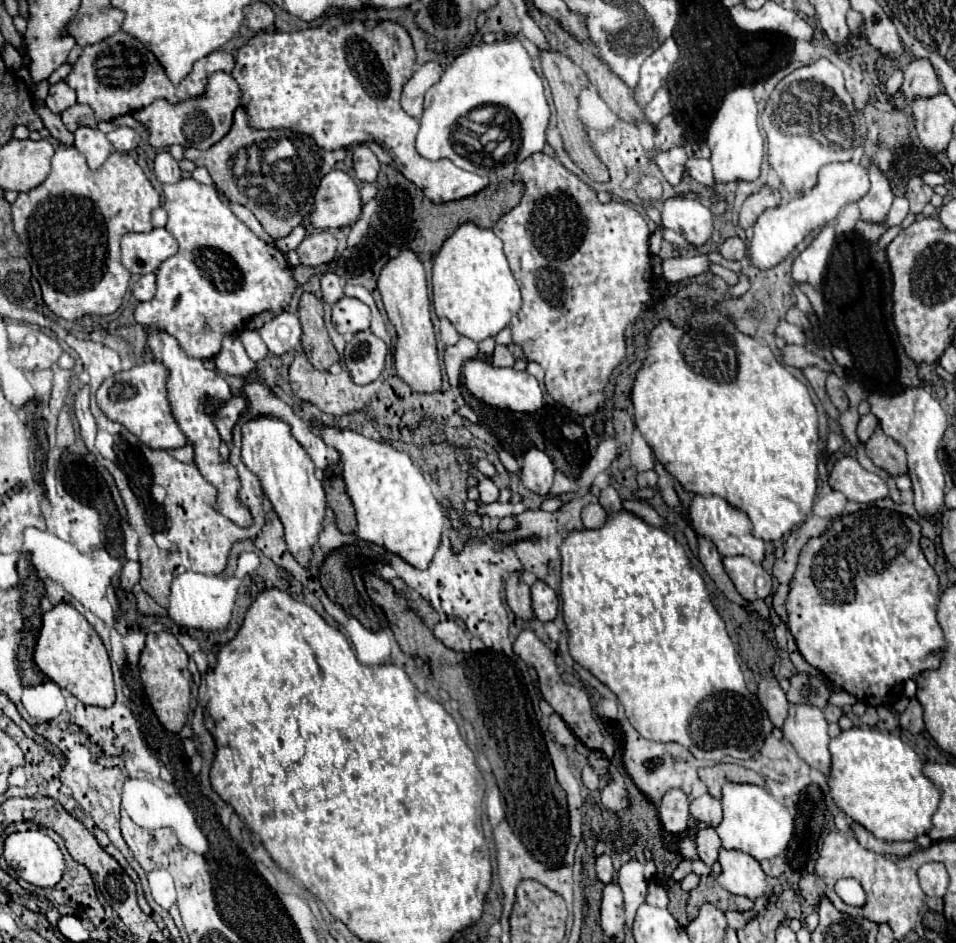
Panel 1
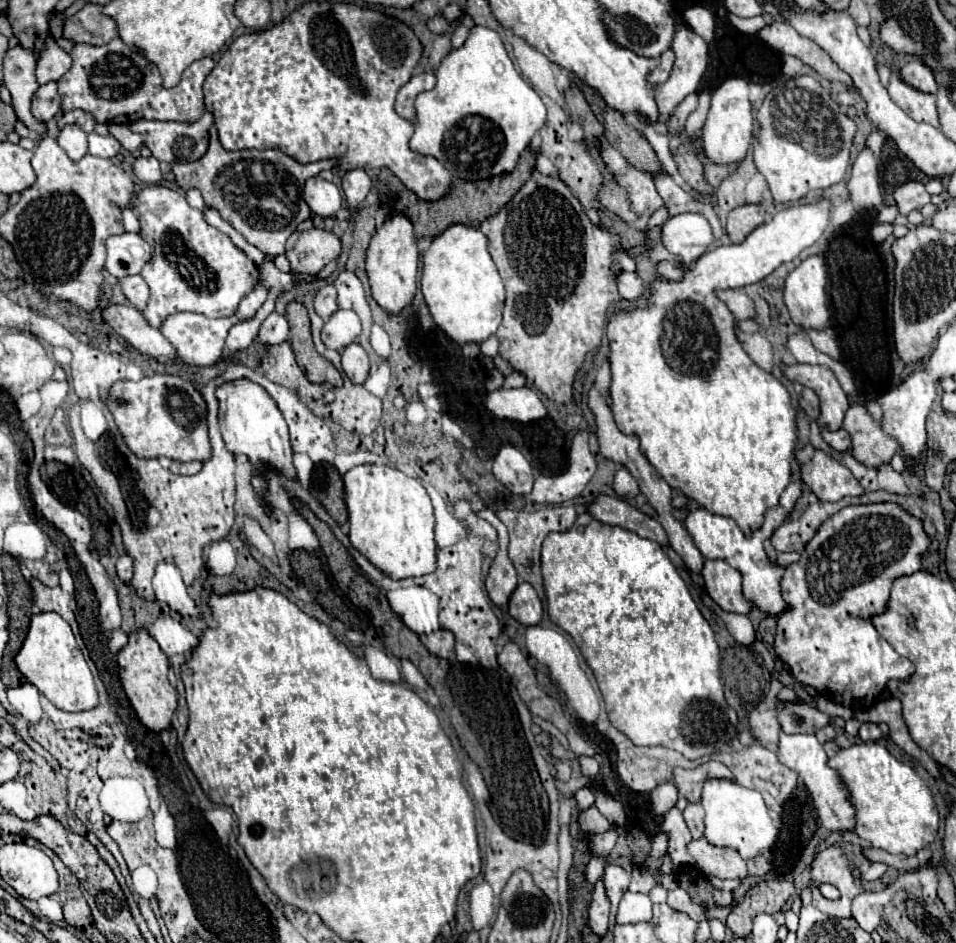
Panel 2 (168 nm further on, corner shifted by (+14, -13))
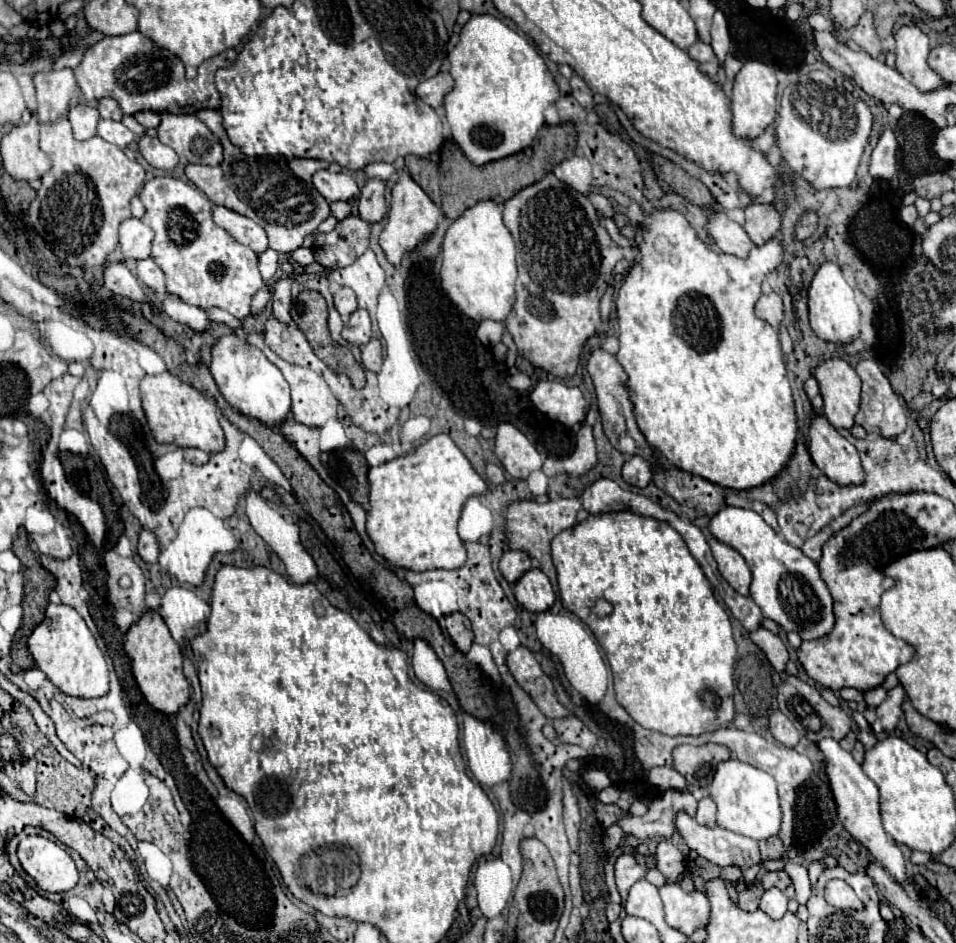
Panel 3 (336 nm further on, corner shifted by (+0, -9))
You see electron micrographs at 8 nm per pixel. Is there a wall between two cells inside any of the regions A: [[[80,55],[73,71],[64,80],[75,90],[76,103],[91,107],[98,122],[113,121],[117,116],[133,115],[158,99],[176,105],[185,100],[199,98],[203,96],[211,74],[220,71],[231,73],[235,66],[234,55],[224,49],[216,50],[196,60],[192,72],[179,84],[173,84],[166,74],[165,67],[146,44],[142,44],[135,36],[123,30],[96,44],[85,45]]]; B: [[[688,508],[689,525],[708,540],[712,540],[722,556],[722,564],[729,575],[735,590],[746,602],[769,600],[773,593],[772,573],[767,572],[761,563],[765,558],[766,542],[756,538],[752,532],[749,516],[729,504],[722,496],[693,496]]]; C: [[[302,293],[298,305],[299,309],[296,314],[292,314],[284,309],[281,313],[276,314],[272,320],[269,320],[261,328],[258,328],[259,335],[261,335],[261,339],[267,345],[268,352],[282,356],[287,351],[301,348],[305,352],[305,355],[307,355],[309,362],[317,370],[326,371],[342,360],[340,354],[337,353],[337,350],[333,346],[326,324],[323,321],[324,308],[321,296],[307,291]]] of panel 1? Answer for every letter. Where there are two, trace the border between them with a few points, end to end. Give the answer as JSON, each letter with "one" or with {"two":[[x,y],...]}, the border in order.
{"A":"one","B":{"two":[[722,557],[743,554],[760,564]]},"C":{"two":[[297,314],[301,326],[300,347]]}}

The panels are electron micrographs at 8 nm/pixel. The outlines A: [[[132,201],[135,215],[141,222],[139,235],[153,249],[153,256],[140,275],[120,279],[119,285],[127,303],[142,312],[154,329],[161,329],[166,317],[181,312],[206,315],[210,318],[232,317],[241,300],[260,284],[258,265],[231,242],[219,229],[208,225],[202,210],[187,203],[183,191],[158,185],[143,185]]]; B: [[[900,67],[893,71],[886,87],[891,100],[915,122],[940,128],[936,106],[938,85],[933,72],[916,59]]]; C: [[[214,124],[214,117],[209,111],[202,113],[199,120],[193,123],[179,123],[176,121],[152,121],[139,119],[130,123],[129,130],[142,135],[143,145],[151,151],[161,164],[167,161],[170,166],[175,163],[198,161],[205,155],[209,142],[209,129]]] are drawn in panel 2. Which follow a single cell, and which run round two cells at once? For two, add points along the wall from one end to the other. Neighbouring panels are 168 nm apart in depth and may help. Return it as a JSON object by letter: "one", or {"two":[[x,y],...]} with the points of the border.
{"A":{"two":[[139,276],[144,280],[149,289],[148,300],[142,312]]},"B":{"two":[[897,70],[899,77],[918,91],[935,94]]},"C":"one"}

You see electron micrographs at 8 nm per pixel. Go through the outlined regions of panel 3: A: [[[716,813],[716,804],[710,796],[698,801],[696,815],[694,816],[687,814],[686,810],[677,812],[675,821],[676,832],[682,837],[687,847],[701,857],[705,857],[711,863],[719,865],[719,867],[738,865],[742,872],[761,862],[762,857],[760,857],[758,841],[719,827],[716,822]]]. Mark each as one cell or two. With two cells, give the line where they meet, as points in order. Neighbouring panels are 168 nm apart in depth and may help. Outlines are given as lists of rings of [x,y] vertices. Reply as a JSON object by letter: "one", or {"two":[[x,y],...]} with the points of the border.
{"A":{"two":[[694,816],[701,825],[717,826]]}}

